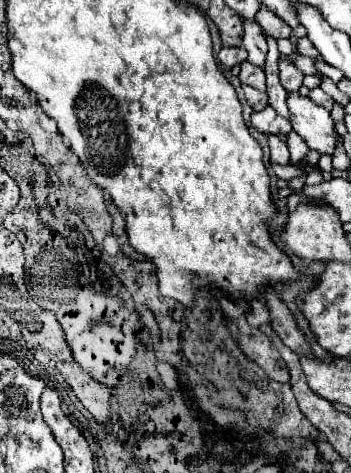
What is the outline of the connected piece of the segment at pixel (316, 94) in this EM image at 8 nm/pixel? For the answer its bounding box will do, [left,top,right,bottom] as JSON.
[309,87,331,111]

